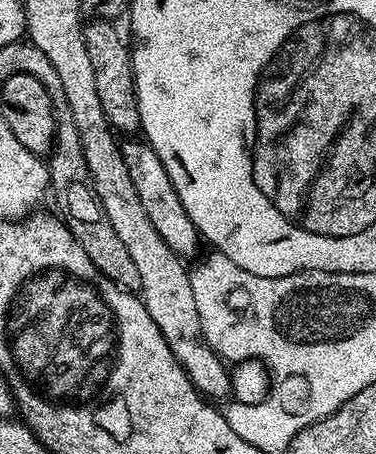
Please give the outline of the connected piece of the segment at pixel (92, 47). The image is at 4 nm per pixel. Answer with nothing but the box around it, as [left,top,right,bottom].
[83,17,140,133]

